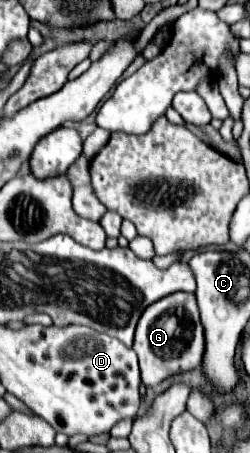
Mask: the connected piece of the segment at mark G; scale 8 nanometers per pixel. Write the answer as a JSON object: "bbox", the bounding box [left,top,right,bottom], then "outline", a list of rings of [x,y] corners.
{"bbox":[132,293,206,387],"outline":[[[174,293],[146,307],[146,313],[142,313],[136,325],[132,349],[138,353],[138,359],[140,359],[142,383],[152,387],[174,373],[188,371],[200,365],[204,359],[204,347],[206,347],[204,327],[200,321],[194,293]]]}

